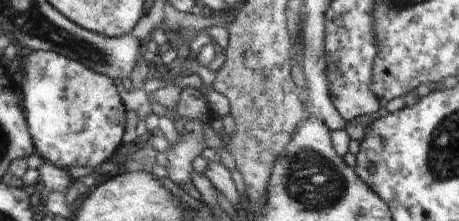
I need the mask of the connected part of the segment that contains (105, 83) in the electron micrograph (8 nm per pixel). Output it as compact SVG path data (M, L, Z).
M31 51L24 56L25 80L21 84L23 93L23 109L27 116L28 130L36 153L45 161L68 169L70 166L89 166L95 168L105 162L121 144L125 136L125 108L121 104L119 92L108 75L91 70L77 59L67 58L51 51Z

